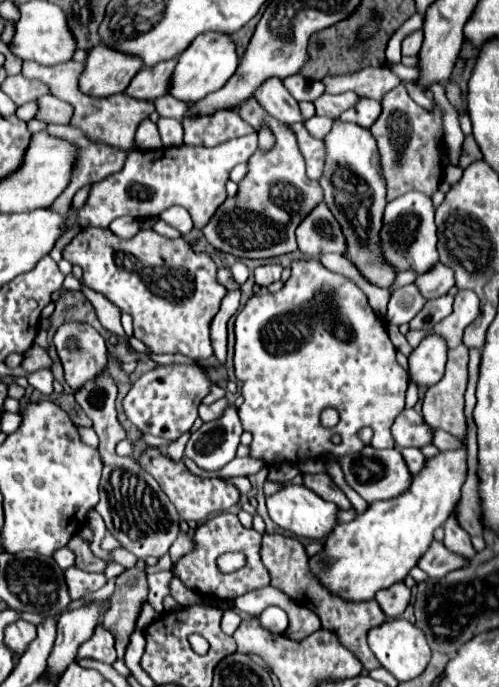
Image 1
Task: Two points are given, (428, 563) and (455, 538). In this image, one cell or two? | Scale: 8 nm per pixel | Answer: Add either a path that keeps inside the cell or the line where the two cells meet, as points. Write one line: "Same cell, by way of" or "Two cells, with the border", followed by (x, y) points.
Two cells, with the border (443, 541), (444, 545), (448, 547), (448, 549), (451, 549), (454, 553), (457, 553), (458, 555), (465, 557), (465, 559), (470, 560)

